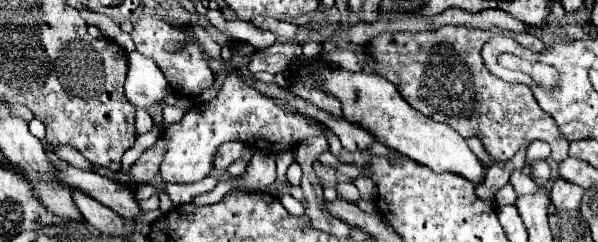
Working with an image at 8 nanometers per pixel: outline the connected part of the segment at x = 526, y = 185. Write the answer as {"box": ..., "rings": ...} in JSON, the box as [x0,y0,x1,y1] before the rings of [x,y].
{"box":[510,170,538,196],"rings":[[[521,170],[512,172],[510,181],[517,182],[517,185],[512,185],[517,196],[535,193],[538,191],[537,185],[529,175],[522,174]]]}

